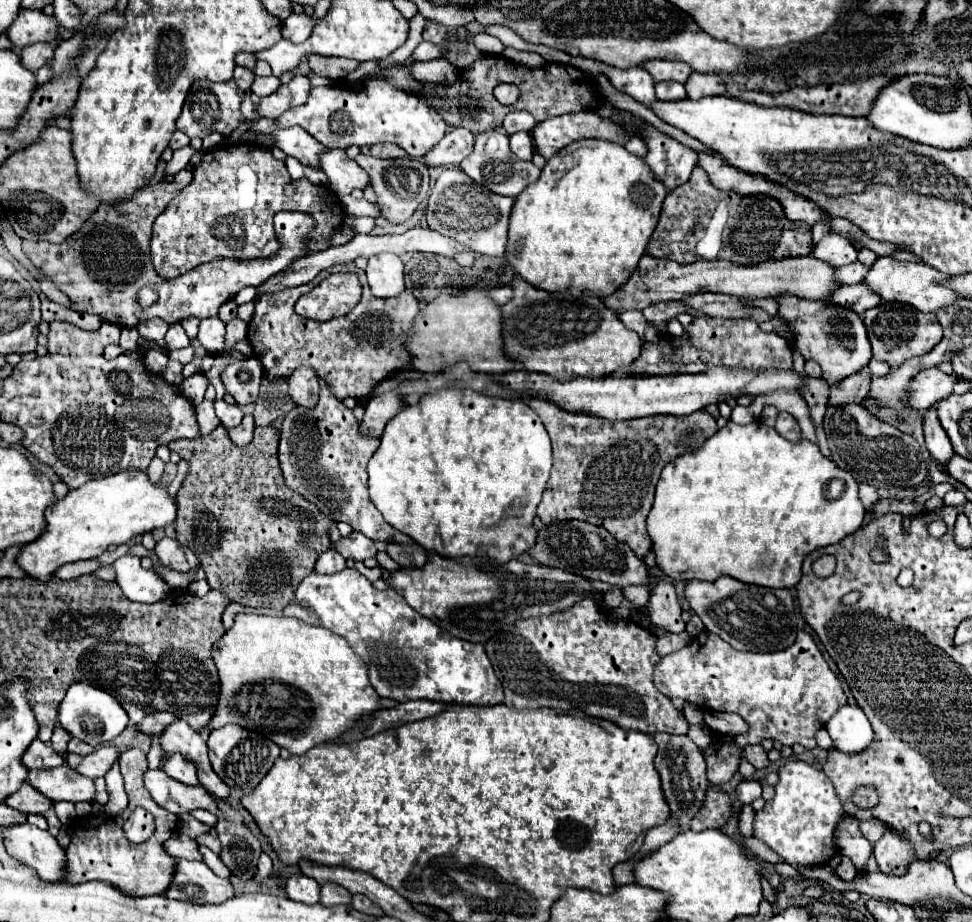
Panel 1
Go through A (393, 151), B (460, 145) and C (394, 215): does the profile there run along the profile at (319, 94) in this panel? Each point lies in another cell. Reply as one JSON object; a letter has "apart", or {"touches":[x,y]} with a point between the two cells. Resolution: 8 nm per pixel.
{"A":{"touches":[387,142]},"B":{"touches":[436,145]},"C":{"touches":[413,158]}}

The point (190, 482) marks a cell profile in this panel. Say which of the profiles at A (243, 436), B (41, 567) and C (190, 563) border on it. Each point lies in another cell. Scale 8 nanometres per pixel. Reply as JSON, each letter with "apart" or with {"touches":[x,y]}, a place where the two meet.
{"A":{"touches":[237,444]},"B":{"touches":[176,511]},"C":{"touches":[190,550]}}

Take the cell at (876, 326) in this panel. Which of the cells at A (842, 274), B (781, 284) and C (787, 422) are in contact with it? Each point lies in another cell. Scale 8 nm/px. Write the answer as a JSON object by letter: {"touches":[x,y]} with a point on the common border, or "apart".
{"A":"apart","B":"apart","C":"apart"}

